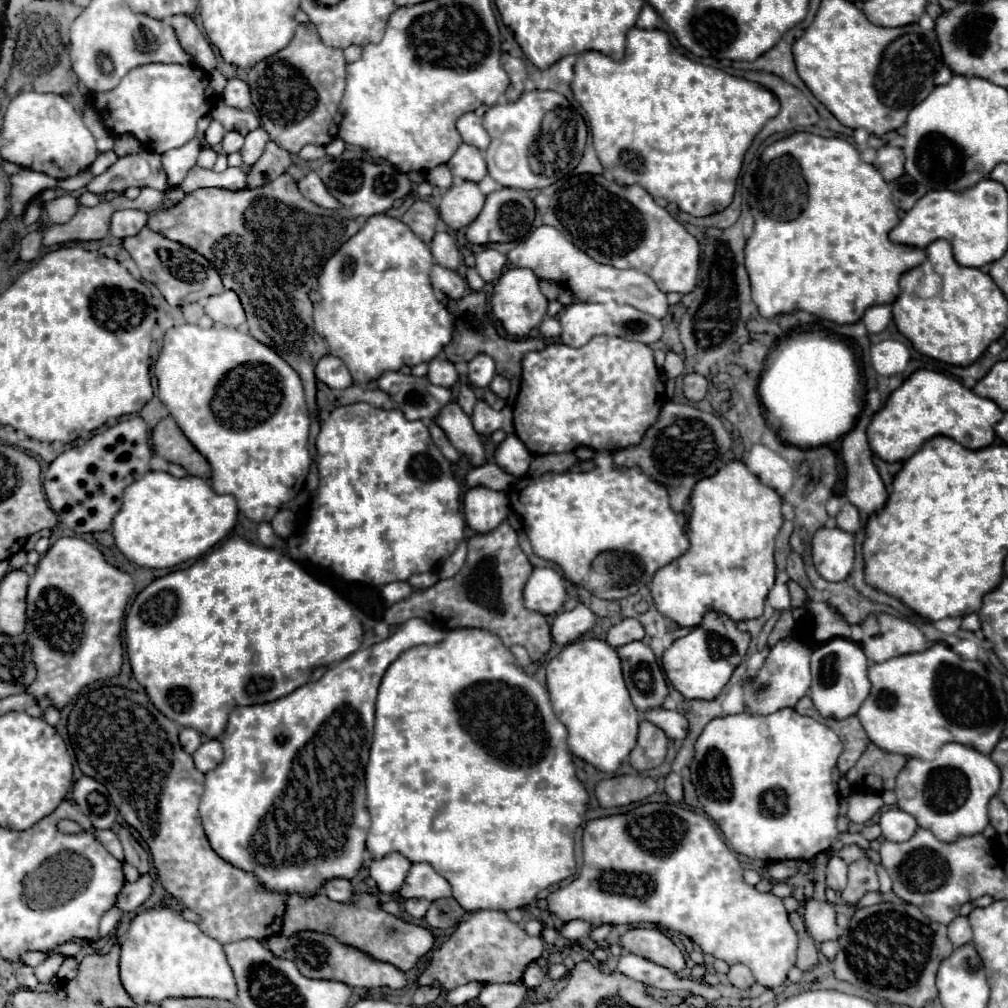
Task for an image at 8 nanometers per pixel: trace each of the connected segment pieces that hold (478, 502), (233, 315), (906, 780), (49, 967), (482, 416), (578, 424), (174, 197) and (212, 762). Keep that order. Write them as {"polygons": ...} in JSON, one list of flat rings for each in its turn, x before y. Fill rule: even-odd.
{"polygons":[[[474,487,464,495,464,517,472,531,494,531,510,513,510,499,502,491]],[[224,291,220,295,208,297,204,311,212,321,224,323,228,327,240,327,246,323,244,309,242,309,240,299,234,291]],[[946,743,932,761,910,759,896,779,898,807,916,817,918,825,932,831,940,841,976,835,988,825,988,801,1000,787,1000,769,990,755,962,743]],[[54,953,54,955,50,955,42,965,38,965,38,967,34,969,38,981,40,981,40,983,50,983,50,979,58,973,60,965,64,963,64,959,66,959,66,955,62,955,62,953]],[[476,401,472,411,472,425,480,435,486,437,498,429,502,429,508,435,512,433,512,409,504,407,502,411,494,411,484,401]],[[594,337,578,349,564,343,552,343,542,351,528,353,522,361,522,383,518,407,514,411,514,431,536,455,564,453,576,447,590,447,594,451,608,449,614,453,640,443,644,431,656,423,660,407,666,401,664,381,654,365,654,351,648,345,620,337]],[[171,188,165,192,164,195,164,208,170,208,180,202,185,196,185,193,180,188]],[[212,739,212,741,206,741,202,743,194,753,192,753,192,759,194,759,194,765,198,771,206,773,210,769,214,769,220,761,222,761,222,745,220,741]]]}

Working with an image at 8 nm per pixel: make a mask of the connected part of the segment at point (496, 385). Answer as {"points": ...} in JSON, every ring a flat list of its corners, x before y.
{"points":[[496,375,494,381,490,383,490,391,492,391,494,395,498,395,500,399,506,399,506,397,508,397,508,391,510,391,510,383,508,383,502,375]]}

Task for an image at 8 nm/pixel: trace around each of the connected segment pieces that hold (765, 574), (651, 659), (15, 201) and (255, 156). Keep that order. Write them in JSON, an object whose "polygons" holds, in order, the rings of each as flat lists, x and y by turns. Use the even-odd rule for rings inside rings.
{"polygons":[[[730,461,726,463,716,475,712,477,704,477,700,479,700,483,696,483,696,487,692,489,692,499,688,501,688,507,686,507,686,515,688,515,688,529,684,525,684,531,688,535,688,541,690,541,690,549,680,555,680,559,674,559,672,563,664,565,660,571,656,571,656,575,652,577,652,583,650,583,650,591,652,591,652,599,654,599,654,605,656,609,670,617,672,621,676,621,678,625,682,627,694,627,694,625,700,625,702,621,702,615,706,611,718,611,718,613,726,613,728,617,732,617,734,621,744,621,744,619,754,619,754,617,760,617,762,615,762,607,764,607,764,599,770,591,770,587,774,585,774,577,776,577,776,567,774,567,774,539,776,539,776,533,780,531,782,527,782,499,776,491,772,491,772,487,764,487,760,483,760,479,756,479,756,475,752,475,748,471,748,467,742,463,742,461]],[[632,641,616,651,622,659,624,681,638,713,644,717,646,711,662,707,668,685,652,649,642,641]],[[22,169,20,173,10,177,12,189,10,189,10,209,12,215,22,215,26,211,26,205,44,189,54,189,58,185,56,179,52,179,50,175,38,173,38,171,30,171,30,169]],[[258,127,256,131,250,131,246,135,246,143,244,143,242,151,240,151,244,155,244,163,254,165,260,159,266,143,268,143,268,133,262,127]]]}

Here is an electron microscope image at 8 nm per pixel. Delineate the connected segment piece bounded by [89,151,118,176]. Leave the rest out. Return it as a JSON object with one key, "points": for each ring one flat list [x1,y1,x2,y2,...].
{"points":[[108,151,100,154,97,159,90,166,89,170,94,176,100,175,108,169,111,165,113,165,118,159,118,156,114,153,114,151]]}

